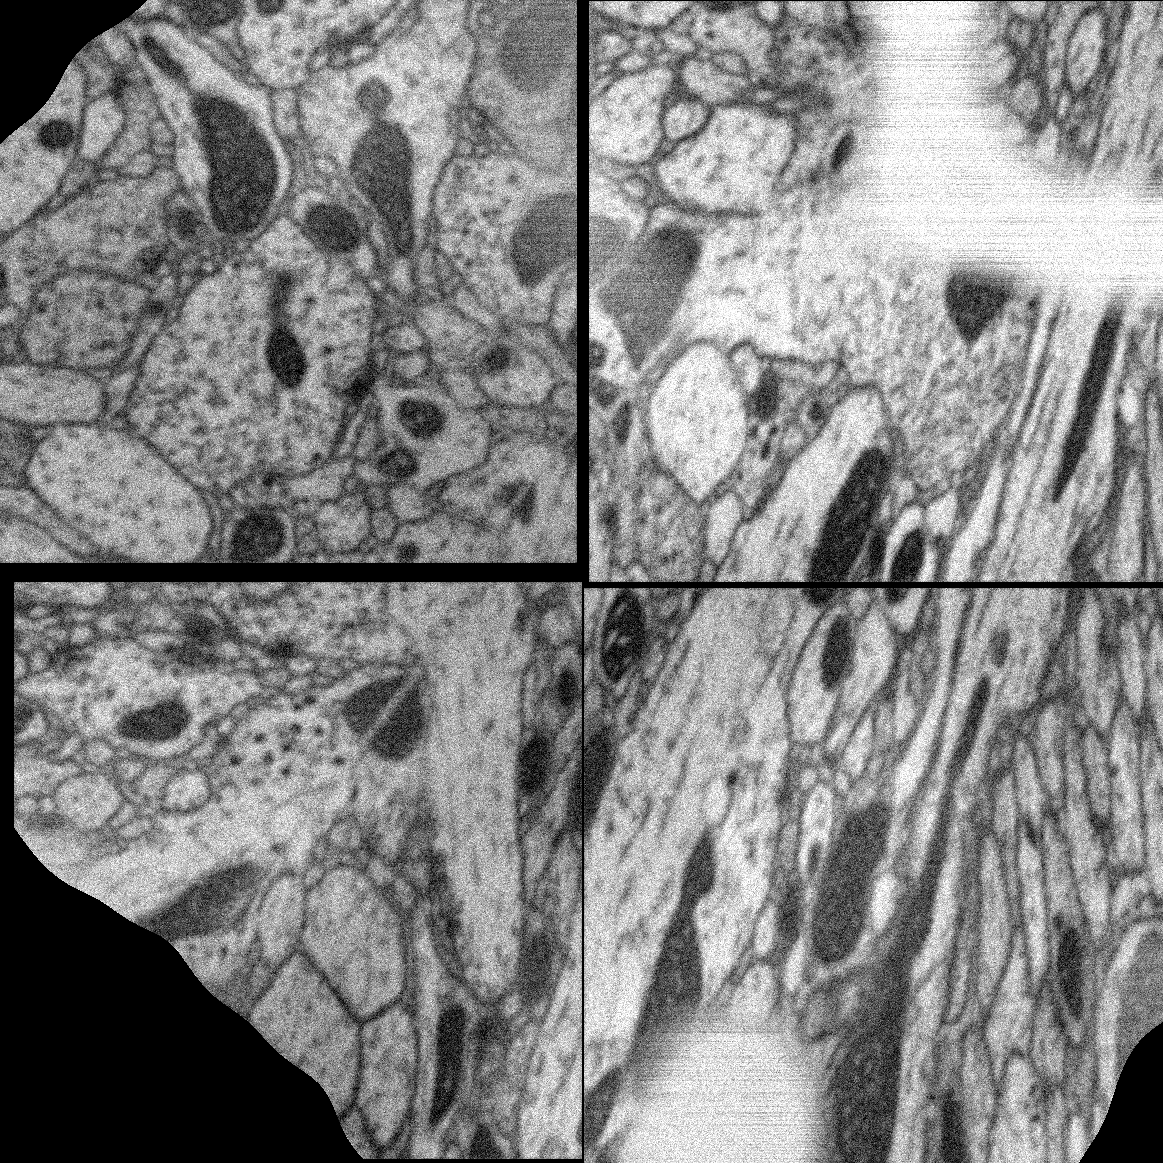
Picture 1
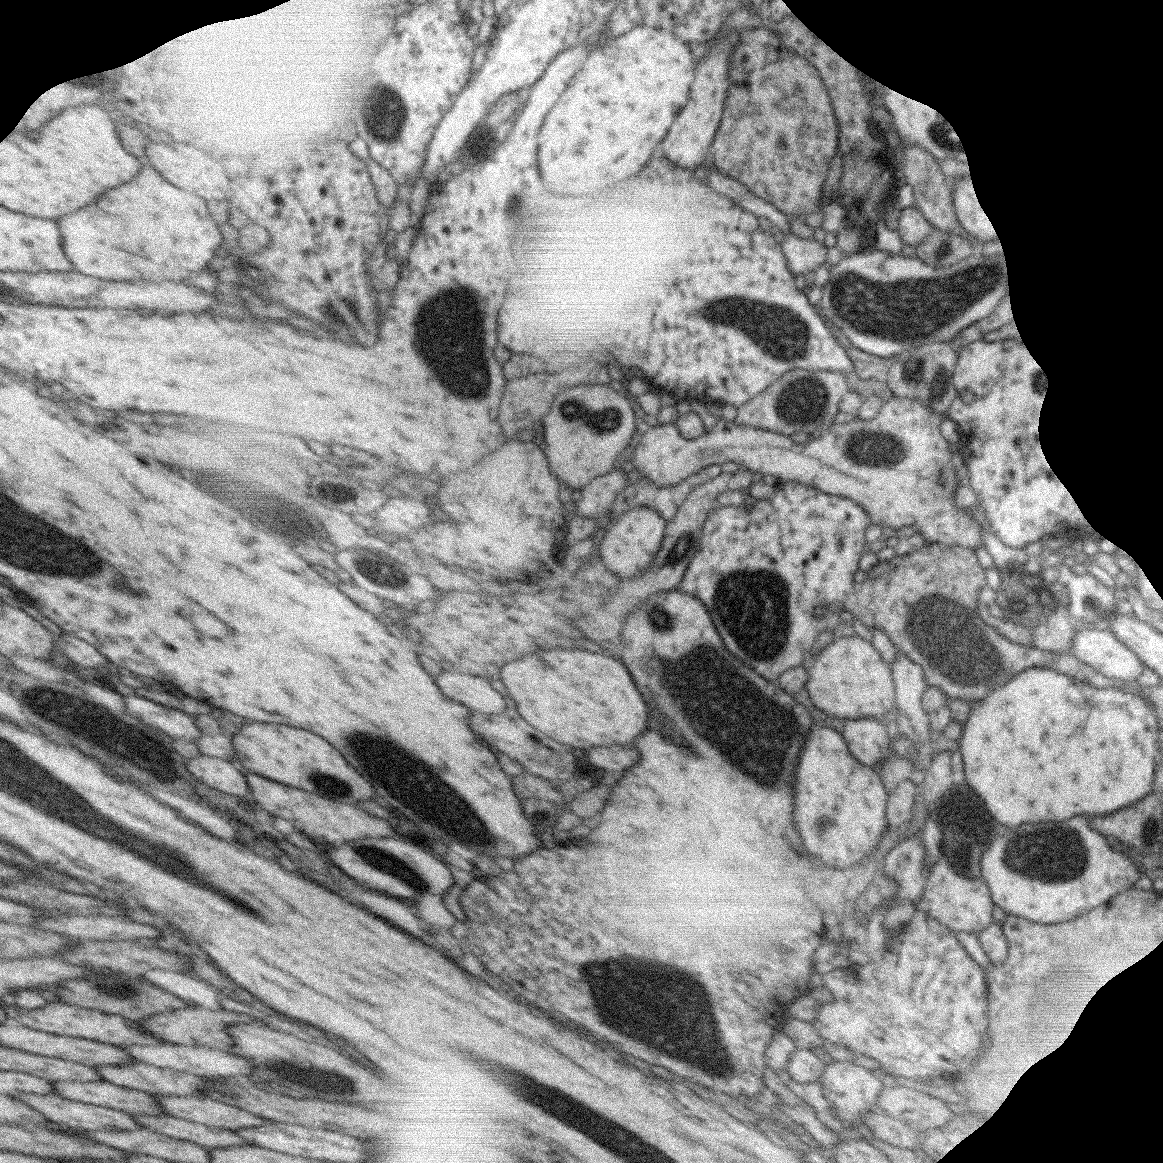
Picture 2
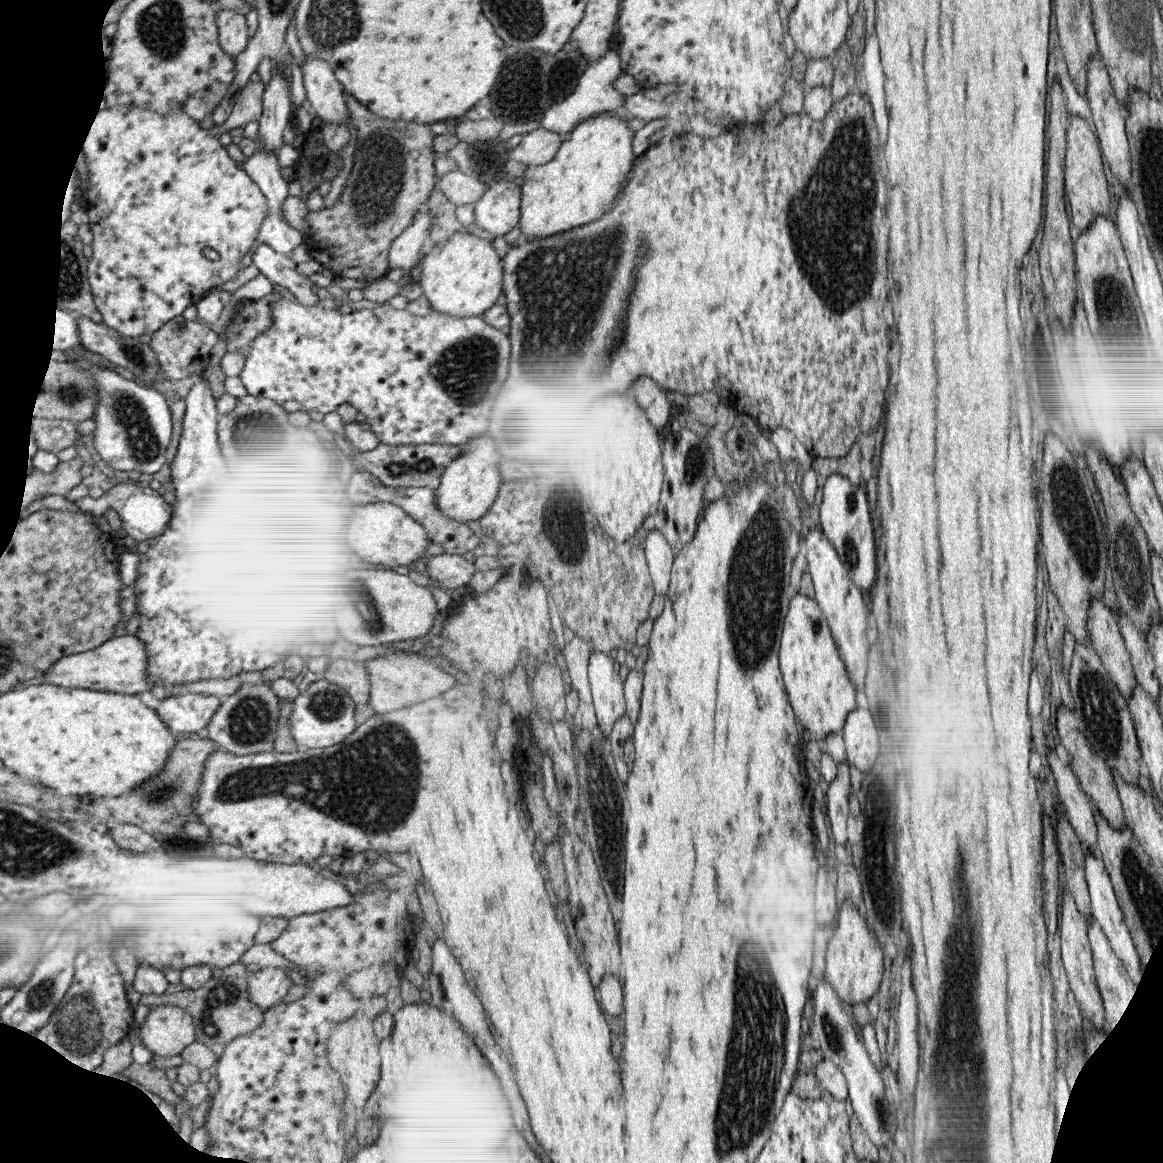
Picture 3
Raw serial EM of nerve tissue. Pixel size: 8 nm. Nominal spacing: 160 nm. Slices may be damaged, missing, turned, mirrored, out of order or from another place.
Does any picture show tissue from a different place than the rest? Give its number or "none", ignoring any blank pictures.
none

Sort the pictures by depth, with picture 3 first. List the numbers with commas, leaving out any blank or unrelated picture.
3, 2, 1

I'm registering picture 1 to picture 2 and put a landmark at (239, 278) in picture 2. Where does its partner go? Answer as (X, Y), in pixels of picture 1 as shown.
(379, 821)

